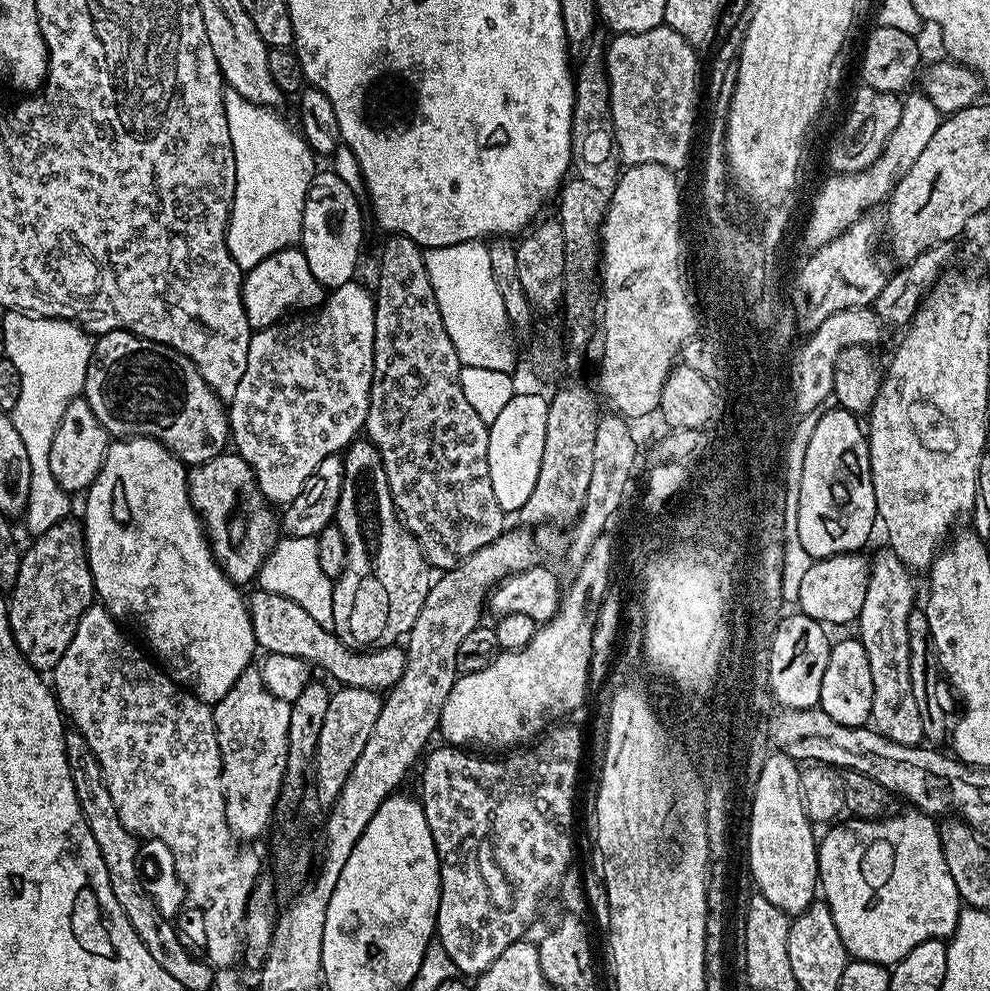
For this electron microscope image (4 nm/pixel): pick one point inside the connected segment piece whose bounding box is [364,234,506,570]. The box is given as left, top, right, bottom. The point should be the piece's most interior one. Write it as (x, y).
(433, 445)

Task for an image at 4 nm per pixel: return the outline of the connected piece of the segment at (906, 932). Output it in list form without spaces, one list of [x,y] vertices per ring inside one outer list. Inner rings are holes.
[[[908,811],[912,812],[900,812],[897,816],[889,814],[879,820],[848,818],[845,824],[832,826],[837,828],[829,827],[824,839],[819,841],[816,853],[816,861],[820,863],[818,884],[834,918],[834,926],[838,926],[838,938],[842,938],[853,960],[894,966],[906,958],[914,946],[927,940],[947,941],[956,929],[962,901],[946,866],[937,821],[927,812]]]

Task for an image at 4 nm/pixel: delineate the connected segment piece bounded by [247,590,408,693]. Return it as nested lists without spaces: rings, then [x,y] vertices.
[[[256,590],[253,596],[247,597],[247,601],[250,622],[254,626],[257,645],[265,653],[290,654],[294,658],[302,658],[311,662],[315,667],[317,664],[326,675],[333,676],[337,680],[335,682],[337,685],[346,688],[365,688],[371,692],[383,693],[385,690],[391,690],[406,670],[408,653],[403,647],[393,646],[379,650],[351,648],[349,644],[344,644],[336,637],[332,628],[323,628],[321,624],[314,622],[314,618],[310,618],[310,614],[306,614],[306,610],[302,610],[302,606],[298,606],[298,602],[290,602],[290,598],[285,593]]]

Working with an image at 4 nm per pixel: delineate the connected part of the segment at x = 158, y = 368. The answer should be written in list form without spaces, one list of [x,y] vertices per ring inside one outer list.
[[[121,328],[103,333],[92,349],[82,396],[88,401],[90,410],[94,410],[98,422],[102,422],[109,437],[148,436],[166,445],[185,466],[206,462],[229,447],[230,429],[225,401],[210,390],[190,358],[165,344],[155,344],[145,336],[135,336],[133,332],[124,332]]]

